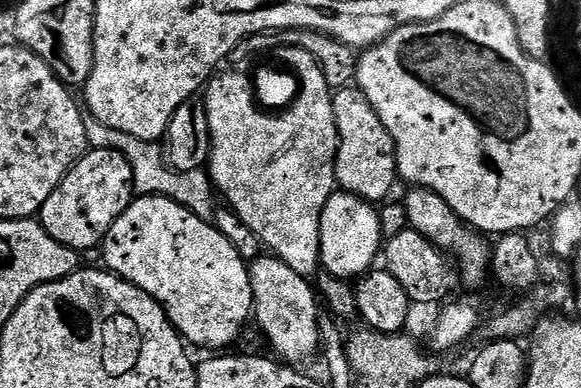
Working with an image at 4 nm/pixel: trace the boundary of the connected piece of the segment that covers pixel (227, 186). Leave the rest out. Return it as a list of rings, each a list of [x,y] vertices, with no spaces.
[[[300,50],[297,54],[301,68],[305,70],[303,77],[303,100],[295,104],[295,112],[287,112],[287,116],[279,116],[279,120],[267,120],[267,116],[255,116],[255,108],[251,108],[251,100],[247,100],[247,88],[251,85],[250,75],[243,72],[223,72],[211,77],[205,88],[205,95],[202,97],[203,105],[209,118],[209,134],[211,135],[211,158],[209,161],[209,175],[211,183],[217,189],[218,195],[223,196],[231,203],[233,211],[239,215],[239,220],[264,244],[264,249],[270,250],[280,260],[285,261],[298,276],[308,278],[314,277],[320,269],[319,263],[319,235],[321,234],[321,214],[325,210],[325,202],[329,202],[332,192],[336,191],[335,183],[335,155],[339,149],[339,135],[337,134],[337,118],[333,118],[333,95],[332,88],[325,82],[325,74],[319,68],[319,61],[315,55],[306,50]]]

